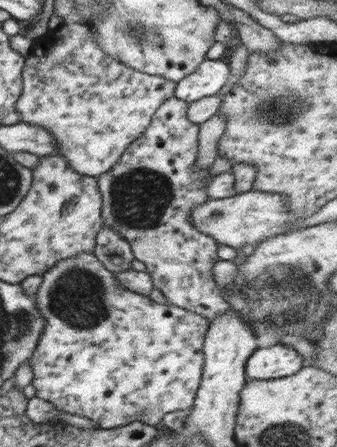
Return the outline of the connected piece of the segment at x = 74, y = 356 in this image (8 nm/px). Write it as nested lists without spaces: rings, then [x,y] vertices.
[[[79,252],[60,260],[41,276],[44,281],[35,298],[46,326],[29,358],[37,398],[61,412],[86,416],[100,429],[134,421],[155,426],[166,413],[192,408],[202,378],[203,344],[209,330],[203,316],[174,305],[156,304],[124,288],[94,253]]]

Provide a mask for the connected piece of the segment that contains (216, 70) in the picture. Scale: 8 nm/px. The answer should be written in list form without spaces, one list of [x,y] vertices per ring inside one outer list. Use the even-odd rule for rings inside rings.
[[[206,59],[193,74],[177,82],[175,96],[186,102],[196,102],[205,96],[221,92],[226,81],[233,79],[228,61]]]

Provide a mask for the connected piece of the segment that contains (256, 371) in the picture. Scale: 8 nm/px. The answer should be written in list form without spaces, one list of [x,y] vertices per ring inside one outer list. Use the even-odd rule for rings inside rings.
[[[283,344],[260,346],[248,359],[245,373],[248,379],[272,380],[296,374],[304,358],[296,349]]]

